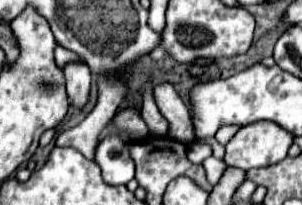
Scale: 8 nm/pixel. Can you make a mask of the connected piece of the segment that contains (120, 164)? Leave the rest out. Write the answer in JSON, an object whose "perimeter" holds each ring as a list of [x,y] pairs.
{"perimeter":[[[113,133],[97,145],[95,159],[107,185],[127,185],[135,175],[135,167],[129,159],[129,151],[125,151],[125,143],[127,141],[121,135]]]}

